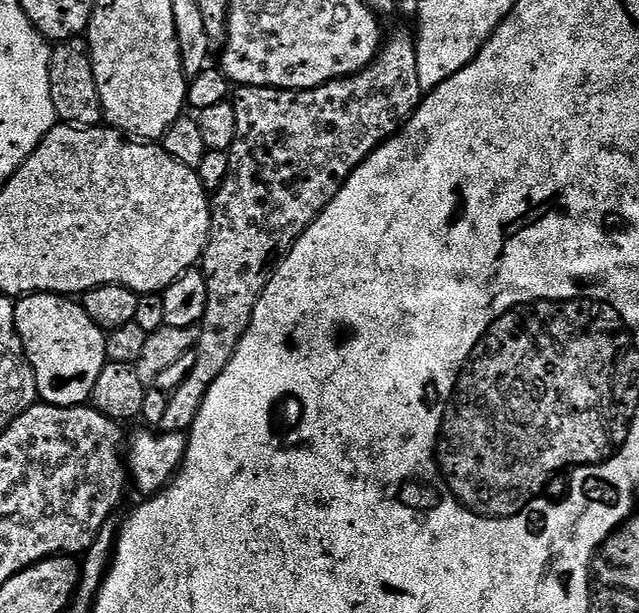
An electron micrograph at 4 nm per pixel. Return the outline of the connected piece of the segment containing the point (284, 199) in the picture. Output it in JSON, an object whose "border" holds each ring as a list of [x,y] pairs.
{"border":[[[411,30],[396,31],[389,39],[387,36],[376,60],[364,71],[332,79],[309,91],[283,91],[277,87],[235,88],[231,104],[238,113],[238,133],[228,152],[230,173],[210,199],[212,224],[202,260],[206,277],[206,313],[198,324],[200,336],[194,352],[194,369],[190,369],[186,381],[182,381],[170,395],[170,405],[166,405],[166,413],[158,424],[160,431],[191,431],[198,409],[202,409],[202,401],[206,393],[210,393],[210,385],[222,377],[222,369],[230,365],[242,337],[249,330],[254,309],[276,270],[276,264],[322,214],[326,205],[330,205],[358,164],[411,119],[421,98],[416,41]]]}

